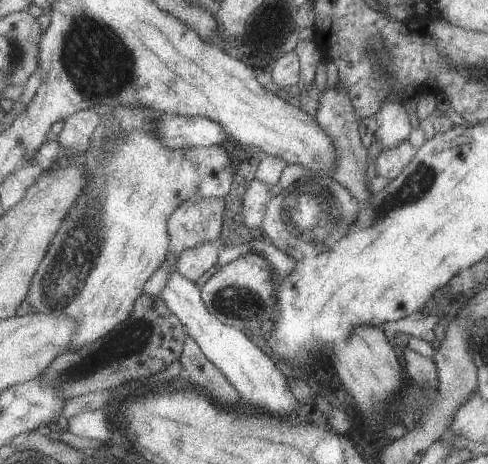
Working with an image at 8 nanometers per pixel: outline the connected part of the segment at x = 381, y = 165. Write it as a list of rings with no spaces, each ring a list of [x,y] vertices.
[[[407,139],[397,146],[381,149],[375,159],[376,174],[389,180],[395,178],[413,158],[416,149]]]

